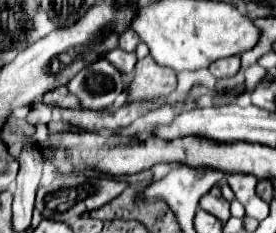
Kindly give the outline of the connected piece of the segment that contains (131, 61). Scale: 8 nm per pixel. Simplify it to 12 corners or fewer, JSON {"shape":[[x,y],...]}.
{"shape":[[119,47],[103,55],[121,73],[129,75],[137,63],[135,53]]}

